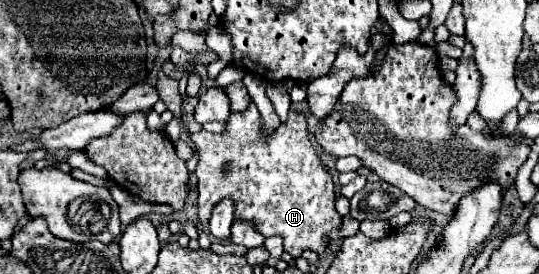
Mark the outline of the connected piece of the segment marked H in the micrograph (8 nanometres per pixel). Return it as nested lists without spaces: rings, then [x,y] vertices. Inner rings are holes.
[[[250,103],[248,109],[242,113],[230,113],[226,121],[226,129],[222,133],[216,135],[216,133],[200,131],[200,133],[192,133],[190,141],[194,151],[198,151],[198,157],[200,157],[194,175],[198,177],[198,215],[202,225],[210,221],[212,209],[222,197],[232,197],[236,201],[234,217],[254,223],[256,231],[260,231],[264,237],[272,237],[272,235],[284,237],[284,249],[292,257],[300,257],[302,251],[306,249],[312,249],[318,255],[324,253],[326,233],[330,233],[332,229],[340,229],[342,217],[334,209],[334,201],[336,201],[334,181],[330,173],[322,167],[320,157],[314,153],[314,147],[306,133],[304,115],[290,111],[286,125],[282,123],[280,129],[264,137],[260,133],[260,113],[256,105]]]

